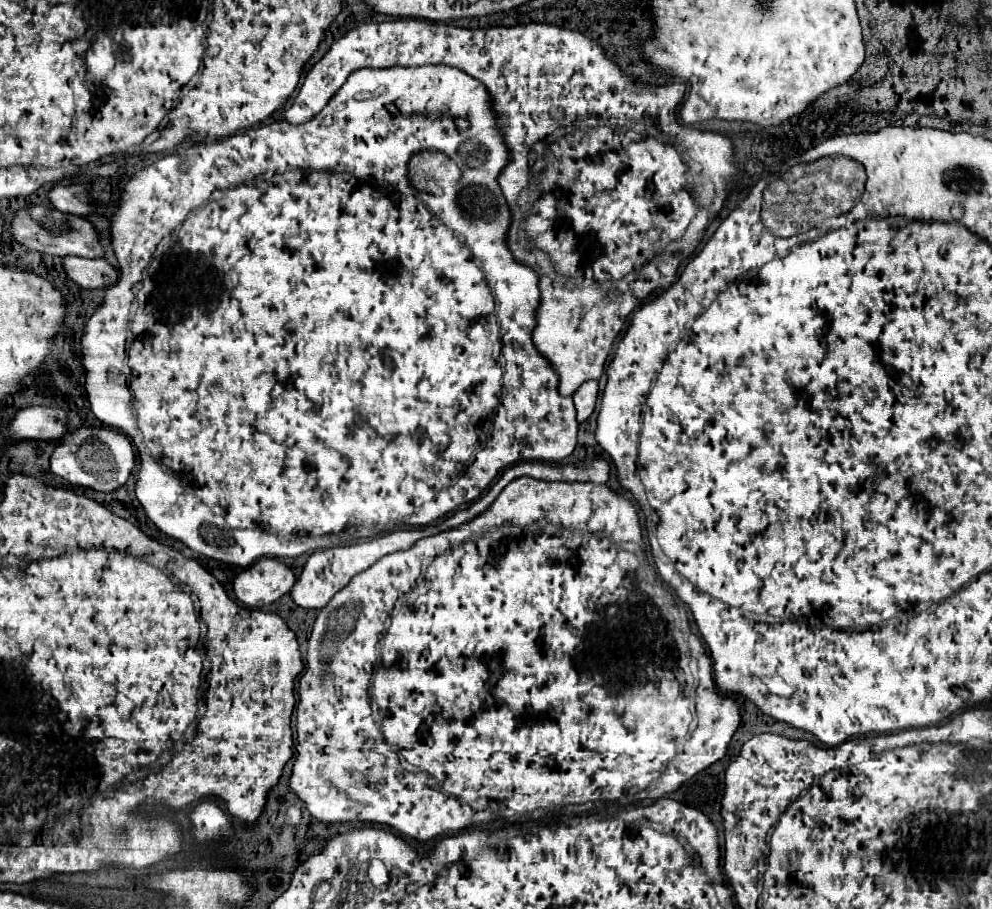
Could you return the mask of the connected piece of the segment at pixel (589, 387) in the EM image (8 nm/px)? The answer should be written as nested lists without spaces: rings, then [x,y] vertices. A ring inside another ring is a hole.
[[[585,381],[585,385],[581,385],[577,393],[573,393],[573,403],[575,403],[579,423],[583,423],[593,413],[597,403],[597,391],[599,391],[597,381]]]

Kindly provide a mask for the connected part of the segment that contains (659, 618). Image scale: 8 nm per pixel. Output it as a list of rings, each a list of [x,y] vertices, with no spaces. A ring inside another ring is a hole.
[[[529,477],[511,481],[501,491],[501,495],[495,499],[487,515],[473,519],[469,525],[425,537],[417,541],[413,549],[407,549],[405,553],[393,553],[391,557],[377,561],[373,567],[369,567],[369,571],[353,577],[349,585],[343,587],[315,619],[313,633],[309,637],[307,669],[299,679],[297,757],[289,781],[291,789],[297,793],[297,797],[301,797],[301,801],[305,801],[309,813],[315,819],[325,823],[355,819],[385,823],[401,835],[413,837],[417,841],[429,841],[437,835],[457,833],[473,825],[481,825],[481,809],[493,809],[501,821],[515,821],[519,813],[531,813],[535,809],[559,809],[565,805],[597,799],[617,801],[627,793],[627,789],[629,795],[635,795],[633,803],[641,799],[659,799],[661,795],[675,791],[685,779],[691,779],[727,753],[727,745],[741,721],[739,705],[733,699],[717,695],[715,683],[709,681],[711,659],[707,657],[699,639],[691,633],[683,607],[671,599],[671,591],[647,563],[635,507],[625,497],[611,491],[607,485],[559,481],[549,483]],[[511,519],[535,521],[525,527],[515,527],[511,525]],[[379,637],[383,637],[383,671],[375,673],[373,683],[369,683],[371,671],[381,661]],[[373,704],[377,704],[378,711],[373,711]],[[415,735],[417,743],[411,749]],[[399,757],[403,757],[408,764],[401,764]]]

